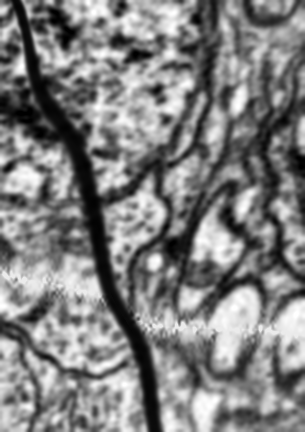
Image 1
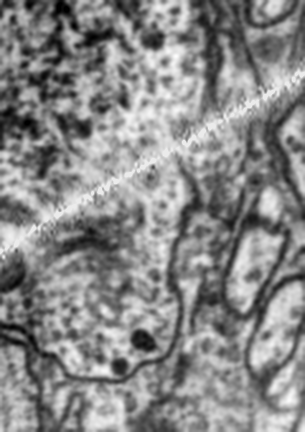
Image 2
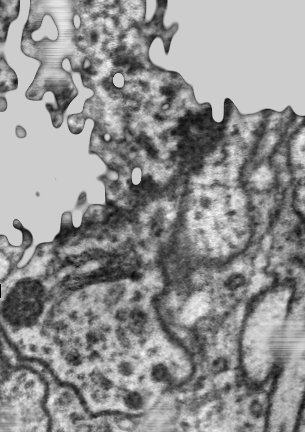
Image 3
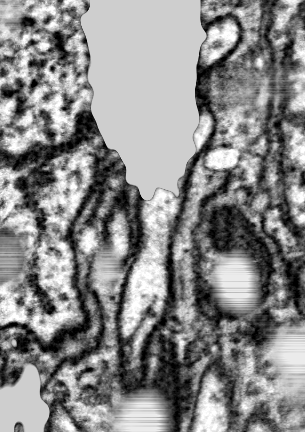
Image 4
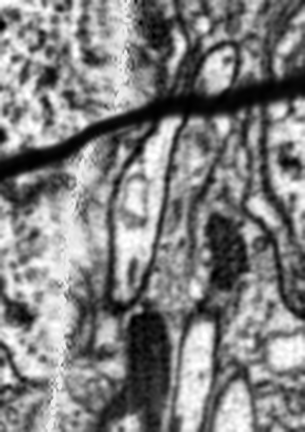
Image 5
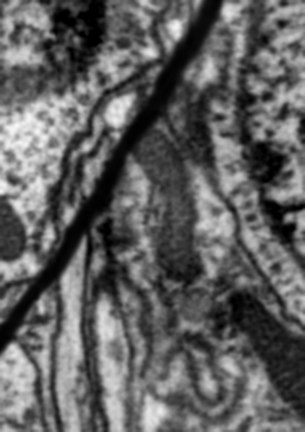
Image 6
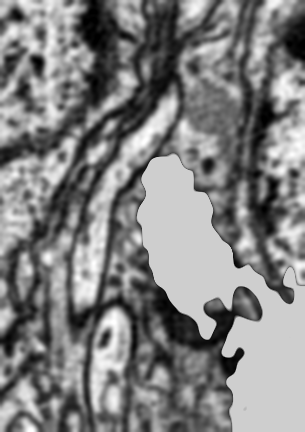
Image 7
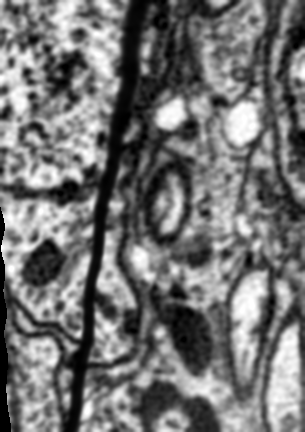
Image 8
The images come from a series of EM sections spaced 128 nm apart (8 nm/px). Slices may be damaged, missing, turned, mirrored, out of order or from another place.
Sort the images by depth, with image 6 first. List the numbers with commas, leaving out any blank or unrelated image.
6, 7, 4, 5, 8, 3, 2, 1

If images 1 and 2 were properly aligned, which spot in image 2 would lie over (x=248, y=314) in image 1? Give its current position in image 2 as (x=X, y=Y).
(x=301, y=289)

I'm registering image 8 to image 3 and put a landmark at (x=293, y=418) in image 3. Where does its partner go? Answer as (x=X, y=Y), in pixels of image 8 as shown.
(x=293, y=366)

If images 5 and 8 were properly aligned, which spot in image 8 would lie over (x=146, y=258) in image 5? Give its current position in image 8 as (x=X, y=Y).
(x=178, y=254)

